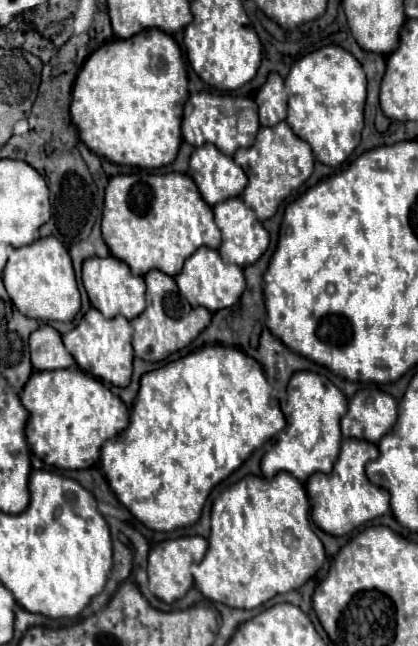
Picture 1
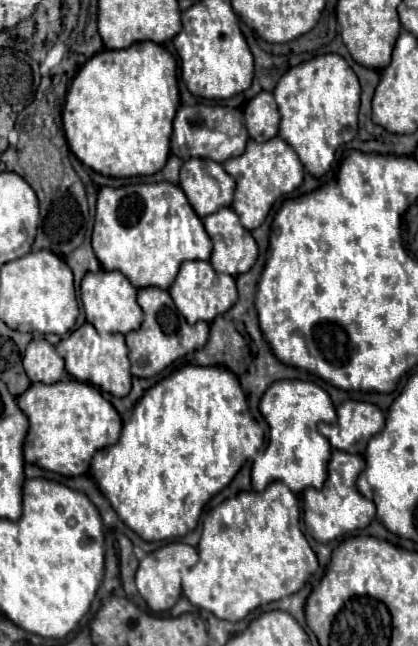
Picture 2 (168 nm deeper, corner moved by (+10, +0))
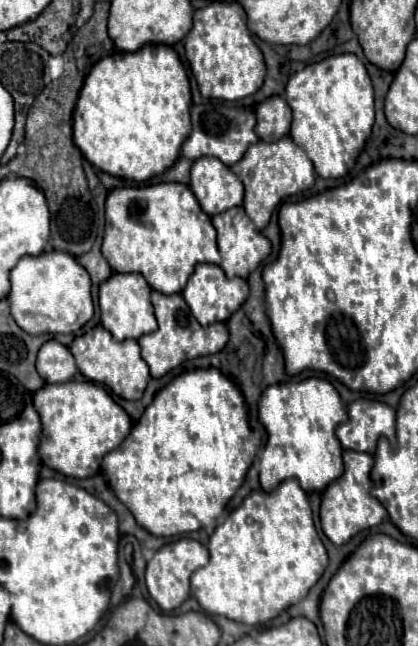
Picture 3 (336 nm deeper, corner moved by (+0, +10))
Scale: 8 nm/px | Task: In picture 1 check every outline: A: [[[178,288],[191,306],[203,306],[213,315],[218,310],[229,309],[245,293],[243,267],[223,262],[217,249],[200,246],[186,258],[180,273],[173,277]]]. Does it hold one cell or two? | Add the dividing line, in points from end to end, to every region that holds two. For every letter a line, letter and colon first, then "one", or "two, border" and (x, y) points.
A: one

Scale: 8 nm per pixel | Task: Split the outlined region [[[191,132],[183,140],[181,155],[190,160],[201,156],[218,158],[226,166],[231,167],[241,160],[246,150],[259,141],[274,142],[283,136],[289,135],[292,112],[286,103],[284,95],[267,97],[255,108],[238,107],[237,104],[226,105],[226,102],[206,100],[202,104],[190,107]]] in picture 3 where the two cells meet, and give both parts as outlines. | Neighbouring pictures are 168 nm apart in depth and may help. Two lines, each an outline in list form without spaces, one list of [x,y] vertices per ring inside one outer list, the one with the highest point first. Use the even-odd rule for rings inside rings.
[[[275,93],[267,97],[255,106],[254,111],[255,119],[257,119],[255,131],[259,141],[274,142],[289,135],[292,112],[290,112],[290,106],[286,103],[284,95]]]
[[[206,100],[202,104],[192,104],[189,111],[191,132],[187,133],[181,147],[181,155],[185,158],[196,160],[201,156],[212,156],[231,167],[241,160],[250,146],[259,142],[255,131],[257,119],[254,108],[241,108],[237,104],[228,106],[226,102]]]

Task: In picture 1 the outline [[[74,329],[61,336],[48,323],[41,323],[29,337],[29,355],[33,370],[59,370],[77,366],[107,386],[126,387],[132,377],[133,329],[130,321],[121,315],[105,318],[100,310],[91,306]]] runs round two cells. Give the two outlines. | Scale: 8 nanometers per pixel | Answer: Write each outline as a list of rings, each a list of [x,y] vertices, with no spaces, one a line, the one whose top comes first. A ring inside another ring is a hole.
[[[91,306],[81,319],[78,324],[75,323],[74,329],[61,336],[64,347],[72,354],[77,368],[103,381],[107,386],[128,386],[133,372],[132,362],[135,358],[130,321],[121,315],[105,318],[94,306]]]
[[[41,323],[29,337],[29,355],[33,370],[59,370],[76,366],[64,347],[61,335],[48,323]]]

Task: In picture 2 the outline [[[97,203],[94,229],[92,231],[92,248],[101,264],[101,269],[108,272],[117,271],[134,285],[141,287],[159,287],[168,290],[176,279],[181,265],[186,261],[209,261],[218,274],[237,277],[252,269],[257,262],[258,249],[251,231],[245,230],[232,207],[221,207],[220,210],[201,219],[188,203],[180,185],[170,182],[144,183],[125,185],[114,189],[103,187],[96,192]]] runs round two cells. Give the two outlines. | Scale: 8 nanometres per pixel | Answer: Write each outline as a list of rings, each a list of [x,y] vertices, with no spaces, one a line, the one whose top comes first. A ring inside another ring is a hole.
[[[160,182],[125,185],[117,189],[103,187],[96,192],[96,195],[96,215],[91,246],[104,271],[117,271],[124,274],[137,289],[159,287],[167,291],[169,287],[172,287],[184,262],[209,261],[213,250],[212,242],[206,233],[202,219],[196,215],[196,211],[188,203],[180,185]]]
[[[221,207],[214,214],[204,217],[202,222],[213,245],[213,250],[209,257],[213,270],[218,274],[228,274],[232,277],[249,272],[257,262],[259,247],[254,241],[251,231],[245,230],[244,226],[241,225],[240,219],[233,208]]]

